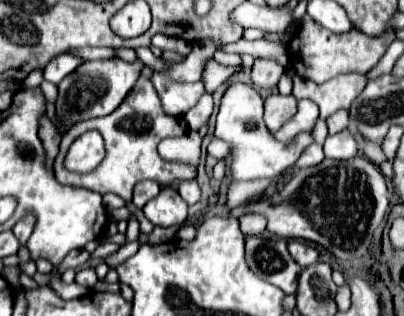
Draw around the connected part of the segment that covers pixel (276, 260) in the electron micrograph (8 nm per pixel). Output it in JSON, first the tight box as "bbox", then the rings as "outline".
{"bbox":[245,235,301,295],"outline":[[[261,235],[247,237],[245,261],[249,269],[263,281],[277,285],[287,295],[295,293],[301,267],[289,255],[285,239],[261,237]]]}

